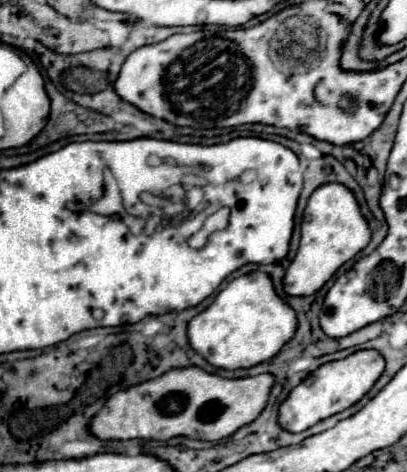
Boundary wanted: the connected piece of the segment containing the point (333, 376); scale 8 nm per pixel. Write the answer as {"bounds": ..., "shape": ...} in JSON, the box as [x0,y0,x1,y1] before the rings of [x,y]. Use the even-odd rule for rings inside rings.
{"bounds":[278,350,386,432],"shape":[[[358,350],[344,360],[322,364],[318,370],[308,374],[296,388],[292,388],[288,398],[280,404],[278,424],[288,432],[302,432],[318,424],[320,420],[350,408],[374,386],[374,382],[382,374],[384,364],[386,362],[382,360],[382,356],[378,356],[376,350]]]}

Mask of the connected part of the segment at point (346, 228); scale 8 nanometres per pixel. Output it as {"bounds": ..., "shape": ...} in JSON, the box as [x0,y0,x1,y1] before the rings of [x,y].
{"bounds":[284,184,370,296],"shape":[[[322,184],[316,188],[304,210],[300,228],[300,248],[284,274],[284,292],[288,296],[310,296],[318,292],[334,272],[354,258],[370,242],[370,228],[360,214],[358,202],[342,184]]]}

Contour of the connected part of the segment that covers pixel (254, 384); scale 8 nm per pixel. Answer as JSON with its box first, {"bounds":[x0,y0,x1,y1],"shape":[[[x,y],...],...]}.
{"bounds":[88,366,272,440],"shape":[[[196,366],[168,370],[154,380],[112,394],[102,410],[90,420],[88,430],[98,440],[170,440],[174,436],[222,440],[258,418],[268,402],[272,384],[272,374],[228,380]]]}

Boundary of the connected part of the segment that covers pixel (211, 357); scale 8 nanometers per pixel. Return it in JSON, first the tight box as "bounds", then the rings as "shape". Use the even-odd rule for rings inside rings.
{"bounds":[188,272,296,368],"shape":[[[250,272],[228,282],[212,304],[188,322],[188,342],[214,368],[252,368],[276,356],[294,336],[296,326],[296,312],[278,298],[270,276],[264,272]]]}

